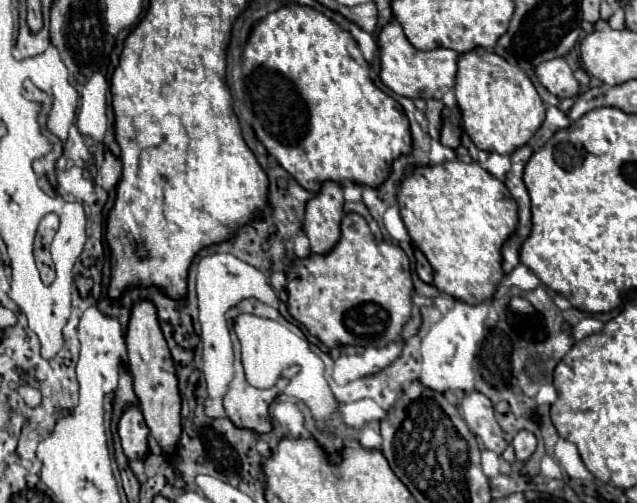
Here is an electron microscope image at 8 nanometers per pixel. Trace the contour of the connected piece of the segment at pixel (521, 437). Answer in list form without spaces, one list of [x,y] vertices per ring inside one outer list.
[[[521,430],[515,434],[513,438],[513,448],[515,448],[515,456],[517,460],[525,462],[533,452],[535,452],[535,446],[537,446],[537,438],[533,432],[529,430]]]

